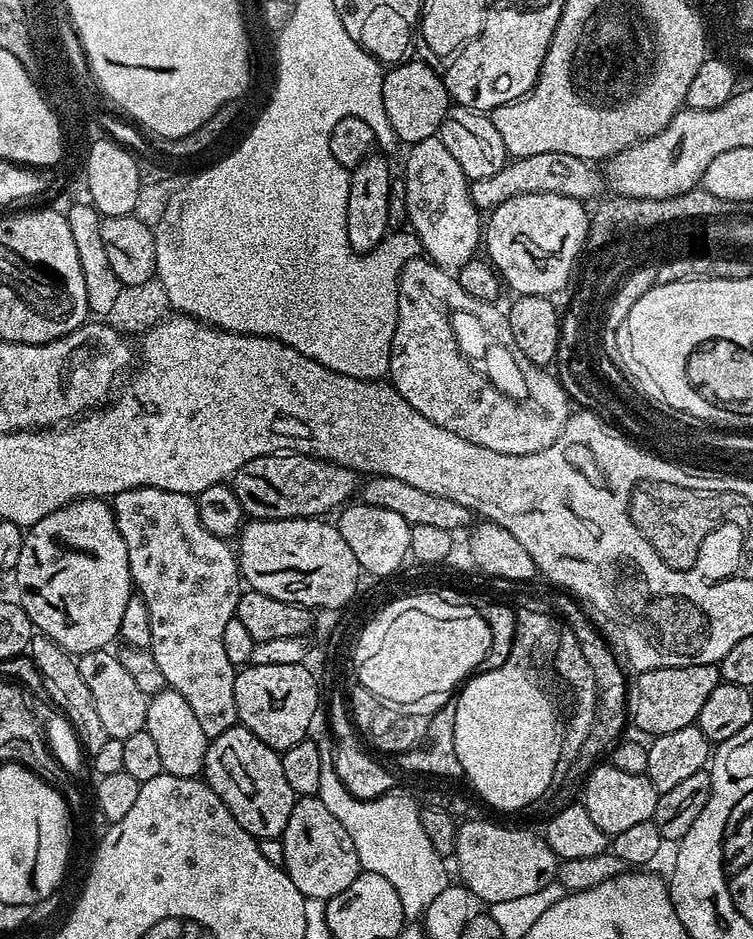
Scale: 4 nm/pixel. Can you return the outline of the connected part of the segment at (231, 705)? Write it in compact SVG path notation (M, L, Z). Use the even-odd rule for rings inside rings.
M135 488L111 497L110 503L112 513L116 515L116 525L122 534L122 542L126 542L128 565L135 591L146 602L146 610L150 614L150 642L152 643L150 651L154 654L154 662L158 662L158 666L162 670L165 685L178 694L182 694L182 698L186 698L190 710L194 710L194 714L198 717L198 722L202 726L202 734L206 734L209 738L218 734L226 734L226 730L237 727L238 724L238 706L234 702L234 678L238 668L237 665L230 662L230 658L226 658L226 649L222 646L222 629L226 627L228 620L235 617L242 591L240 565L233 545L229 541L210 534L210 530L206 530L206 526L202 526L202 522L198 518L196 501L186 494L174 494L174 490L158 490L157 488Z

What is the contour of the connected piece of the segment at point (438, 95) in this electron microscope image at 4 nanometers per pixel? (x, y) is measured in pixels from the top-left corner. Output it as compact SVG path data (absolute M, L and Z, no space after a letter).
M405 59L403 62L389 67L384 72L384 81L382 82L382 94L378 97L382 105L382 116L388 119L388 124L392 127L392 132L400 140L405 140L405 145L422 144L431 141L437 135L446 118L450 107L449 94L444 85L441 73L431 68L428 64L423 64L420 60Z

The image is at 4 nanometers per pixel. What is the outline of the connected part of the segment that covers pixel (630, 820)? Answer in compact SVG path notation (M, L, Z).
M611 762L597 763L589 772L582 789L582 803L586 814L590 814L594 826L598 826L598 830L602 830L609 838L622 834L622 830L627 830L638 822L653 819L659 797L660 793L650 782L647 774L618 770L618 766L614 766Z

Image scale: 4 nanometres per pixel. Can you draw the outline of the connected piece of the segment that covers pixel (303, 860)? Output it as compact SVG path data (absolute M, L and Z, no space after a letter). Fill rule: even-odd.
M319 796L299 797L290 810L290 822L286 822L283 834L284 862L290 882L298 886L305 898L327 902L334 894L342 894L354 878L362 871L358 862L358 850L354 850L354 842L350 842L350 834L342 830L342 822L322 806Z

